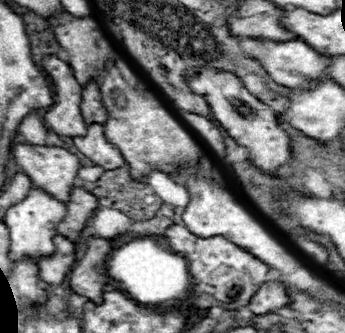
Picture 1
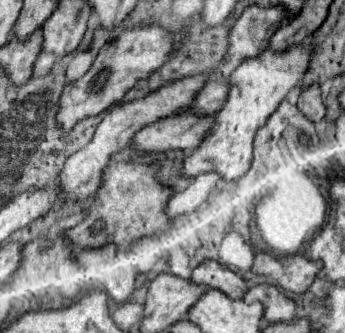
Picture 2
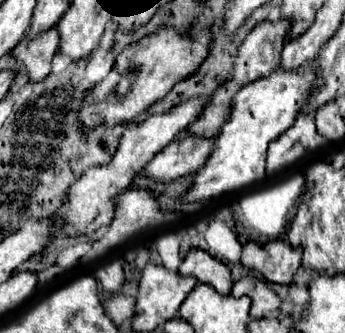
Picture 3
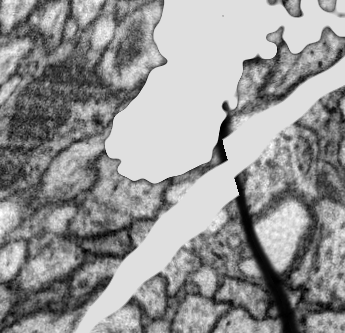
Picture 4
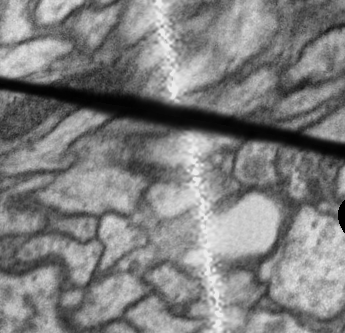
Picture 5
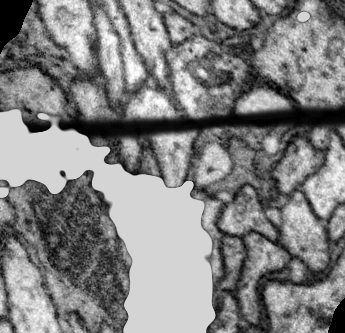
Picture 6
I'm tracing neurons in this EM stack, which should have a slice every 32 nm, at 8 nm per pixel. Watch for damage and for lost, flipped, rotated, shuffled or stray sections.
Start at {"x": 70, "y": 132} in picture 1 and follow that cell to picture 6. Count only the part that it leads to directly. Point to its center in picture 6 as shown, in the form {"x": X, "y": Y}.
{"x": 265, "y": 255}

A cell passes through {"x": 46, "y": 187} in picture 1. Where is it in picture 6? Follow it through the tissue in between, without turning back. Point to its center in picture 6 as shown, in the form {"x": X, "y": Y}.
{"x": 304, "y": 234}

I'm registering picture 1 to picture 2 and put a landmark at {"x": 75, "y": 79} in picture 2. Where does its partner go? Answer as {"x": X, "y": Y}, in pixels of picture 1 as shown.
{"x": 244, "y": 86}

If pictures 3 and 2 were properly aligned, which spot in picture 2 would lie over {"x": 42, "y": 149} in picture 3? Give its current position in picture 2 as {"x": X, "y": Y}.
{"x": 29, "y": 145}

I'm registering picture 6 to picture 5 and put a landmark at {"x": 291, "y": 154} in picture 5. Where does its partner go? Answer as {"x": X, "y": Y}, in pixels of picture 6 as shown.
{"x": 201, "y": 68}

